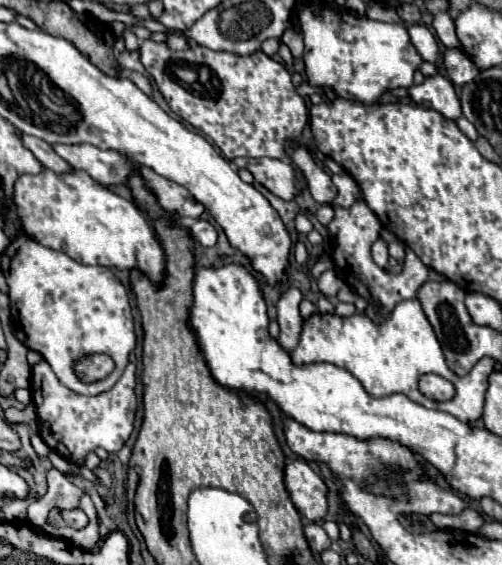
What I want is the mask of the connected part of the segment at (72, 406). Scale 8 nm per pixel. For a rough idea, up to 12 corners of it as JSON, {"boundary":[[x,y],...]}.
{"boundary":[[135,365],[107,393],[77,395],[31,367],[39,435],[75,465],[133,431]]}

